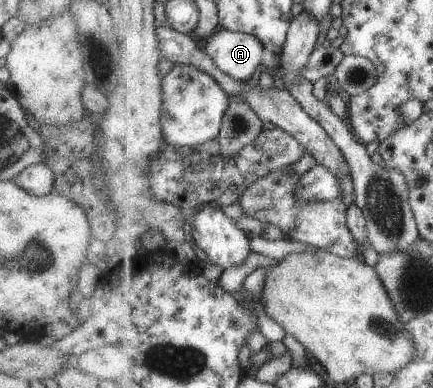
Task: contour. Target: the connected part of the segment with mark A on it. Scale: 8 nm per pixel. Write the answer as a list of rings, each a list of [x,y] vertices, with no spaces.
[[[220,29],[209,39],[205,51],[235,80],[251,80],[260,71],[265,48],[265,43],[252,34]]]

